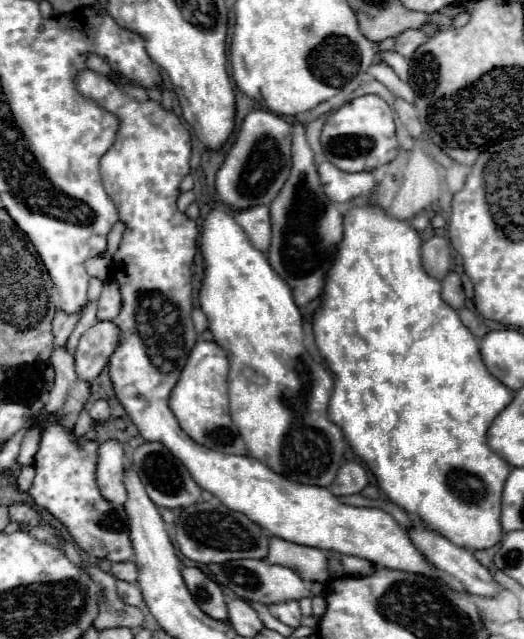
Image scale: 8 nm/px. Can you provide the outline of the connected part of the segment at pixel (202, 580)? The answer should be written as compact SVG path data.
M183 568L183 578L201 610L213 620L227 622L227 604L219 584L215 584L199 568Z

